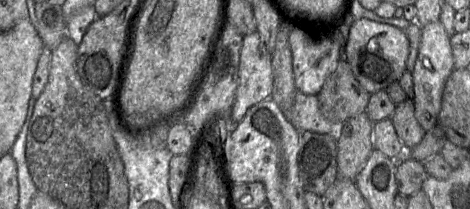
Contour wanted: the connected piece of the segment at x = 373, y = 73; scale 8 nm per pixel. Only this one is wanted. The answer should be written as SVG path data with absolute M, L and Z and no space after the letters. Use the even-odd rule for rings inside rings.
M380 17L381 21L368 18L356 18L351 24L349 36L343 47L343 58L350 65L355 77L360 85L370 94L385 88L386 85L395 77L401 76L402 69L409 55L409 40L401 28L386 23L385 18Z

